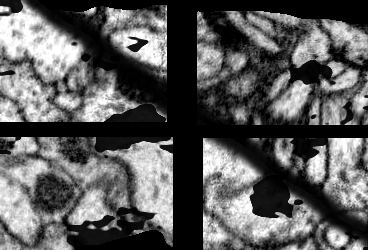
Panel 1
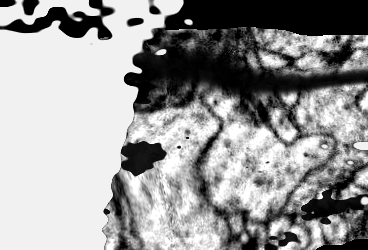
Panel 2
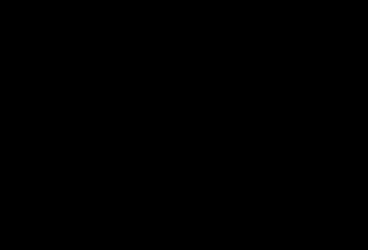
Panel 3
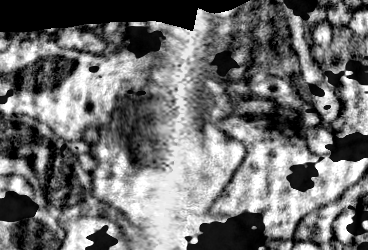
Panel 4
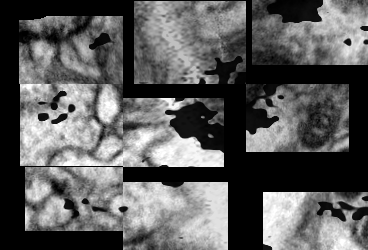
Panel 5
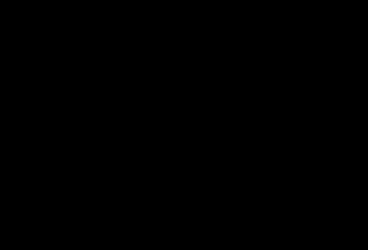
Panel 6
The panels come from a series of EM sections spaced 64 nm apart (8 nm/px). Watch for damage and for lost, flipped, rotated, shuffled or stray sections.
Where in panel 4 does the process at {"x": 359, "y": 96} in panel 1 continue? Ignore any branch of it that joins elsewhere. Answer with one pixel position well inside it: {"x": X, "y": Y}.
{"x": 363, "y": 21}

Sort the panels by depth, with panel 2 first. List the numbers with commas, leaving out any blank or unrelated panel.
2, 4, 5, 1

